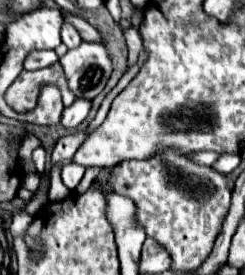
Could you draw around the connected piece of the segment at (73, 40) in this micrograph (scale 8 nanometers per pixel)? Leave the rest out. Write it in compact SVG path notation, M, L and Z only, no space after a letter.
M64 24L64 26L62 26L62 42L64 42L68 48L76 48L76 46L82 42L78 30L76 30L72 24Z

